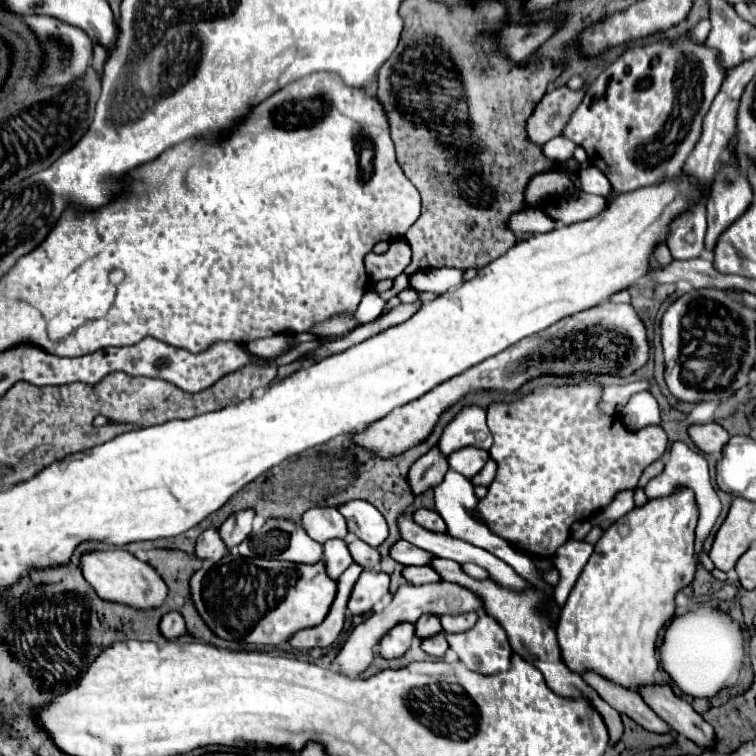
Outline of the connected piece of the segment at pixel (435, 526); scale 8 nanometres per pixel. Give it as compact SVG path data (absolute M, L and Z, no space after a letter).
M421 508L413 514L413 520L423 526L425 530L431 530L431 532L445 532L445 522L443 518L435 512L435 510L427 510L427 508Z

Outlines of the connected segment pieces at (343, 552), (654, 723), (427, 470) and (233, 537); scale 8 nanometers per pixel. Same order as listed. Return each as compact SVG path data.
M329 540L323 544L323 560L325 560L325 572L331 580L337 580L343 570L353 564L353 558L347 550L347 544L341 540Z
M583 674L585 680L589 680L589 686L593 686L601 698L605 698L605 702L609 702L609 706L613 706L617 712L627 714L631 720L635 720L639 726L643 726L649 732L655 734L667 734L671 728L667 722L663 722L645 702L639 694L629 692L601 676L593 676L593 674Z
M433 448L429 454L421 456L407 474L407 482L411 486L413 496L419 496L419 494L435 488L443 480L447 470L449 470L449 466L447 466L447 462L441 462L441 454L437 454L437 448Z
M241 510L241 512L229 516L227 522L219 526L217 532L219 532L221 540L225 542L227 550L239 546L251 534L253 518L255 518L255 512L253 510Z

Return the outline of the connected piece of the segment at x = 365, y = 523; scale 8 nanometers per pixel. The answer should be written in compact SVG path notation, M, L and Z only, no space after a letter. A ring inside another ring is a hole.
M349 502L345 506L339 506L337 510L347 520L349 532L367 542L369 546L377 548L387 540L387 522L375 506L369 506L369 502Z

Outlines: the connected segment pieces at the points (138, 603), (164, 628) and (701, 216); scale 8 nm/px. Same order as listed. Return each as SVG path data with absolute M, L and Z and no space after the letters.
M115 548L115 550L99 550L81 558L83 576L93 586L97 596L107 602L117 602L123 606L131 606L135 610L153 610L163 606L167 598L167 584L163 578L145 562L137 560L133 554Z
M169 612L161 618L159 622L159 632L163 638L167 640L175 640L179 636L185 634L185 622L183 622L183 616L179 612Z
M701 200L689 214L681 214L681 218L673 220L671 236L667 246L675 260L691 260L699 258L703 252L703 236L705 236L705 200Z

